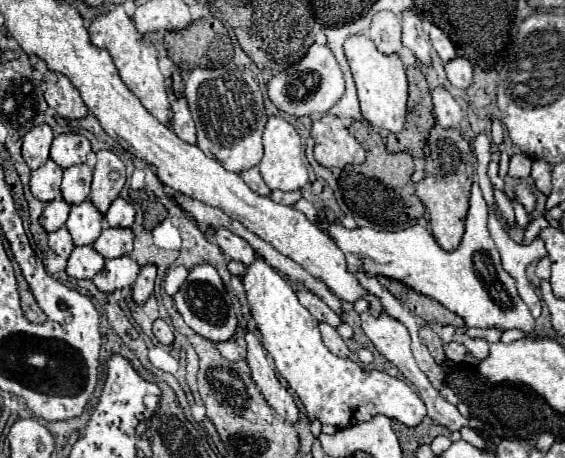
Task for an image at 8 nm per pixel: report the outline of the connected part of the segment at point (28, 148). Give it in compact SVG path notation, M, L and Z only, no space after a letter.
M48 124L36 126L24 136L22 156L24 156L30 170L40 168L48 160L52 138L54 138L54 134L52 134L52 128Z

